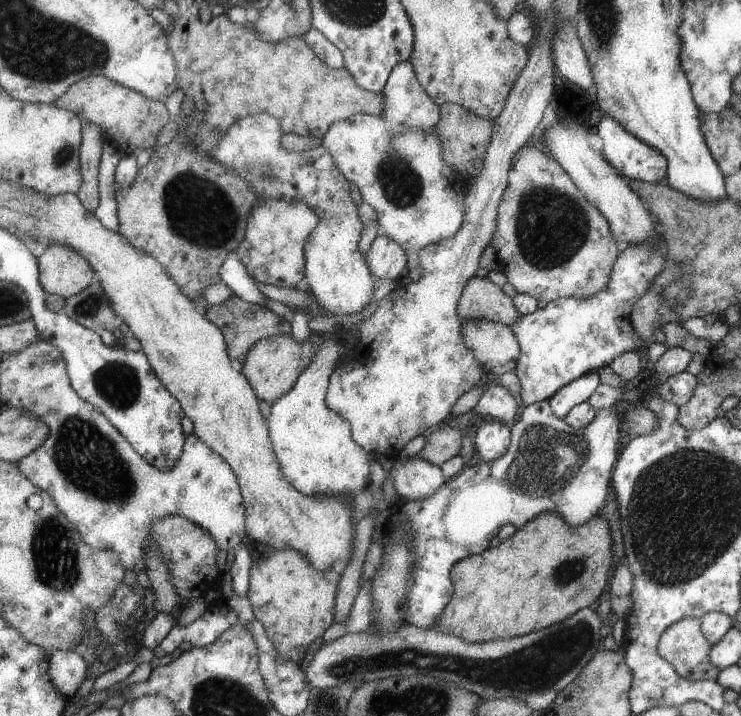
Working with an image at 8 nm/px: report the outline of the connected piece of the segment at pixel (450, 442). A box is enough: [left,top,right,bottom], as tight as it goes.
[419,425,464,466]

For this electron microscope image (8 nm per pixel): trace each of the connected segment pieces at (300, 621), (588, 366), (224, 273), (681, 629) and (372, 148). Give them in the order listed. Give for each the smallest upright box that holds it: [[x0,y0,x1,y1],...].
[[246,543,337,662],[510,231,671,405],[219,252,266,307],[657,617,718,681],[321,60,465,286]]

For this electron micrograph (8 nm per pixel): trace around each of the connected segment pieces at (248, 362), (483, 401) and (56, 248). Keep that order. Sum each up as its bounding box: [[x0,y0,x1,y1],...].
[[241,332,327,404],[472,380,518,425],[36,243,94,299]]

